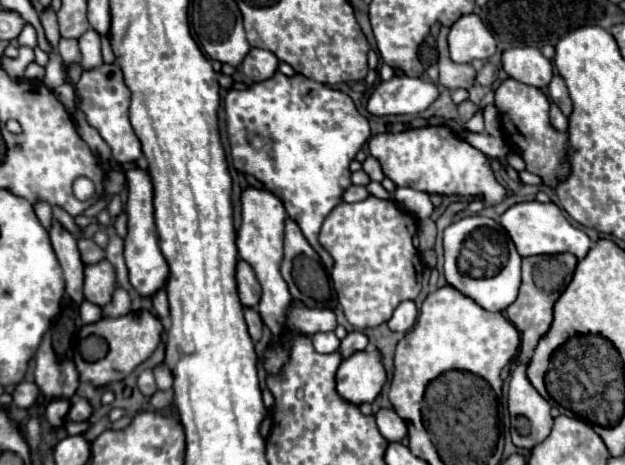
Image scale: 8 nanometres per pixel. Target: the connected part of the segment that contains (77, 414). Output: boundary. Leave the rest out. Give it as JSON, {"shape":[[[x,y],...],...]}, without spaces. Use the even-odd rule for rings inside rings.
{"shape":[[[79,398],[79,400],[75,400],[75,402],[71,404],[69,420],[71,420],[71,422],[85,422],[85,420],[89,420],[91,410],[93,410],[91,404],[89,404],[85,398]]]}

